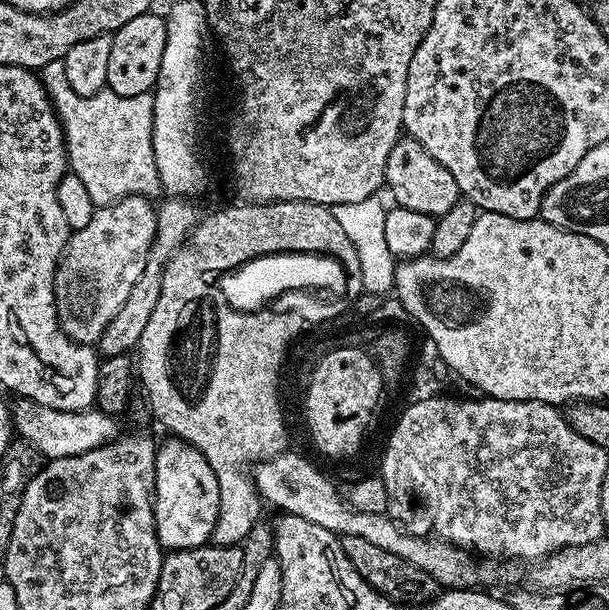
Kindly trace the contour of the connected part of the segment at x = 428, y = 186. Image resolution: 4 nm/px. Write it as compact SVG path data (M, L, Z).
M408 137L398 138L397 143L391 149L387 157L387 169L385 170L385 187L393 194L392 202L403 209L413 210L415 213L425 213L434 217L440 217L462 198L459 185L455 185L455 177L419 141Z

